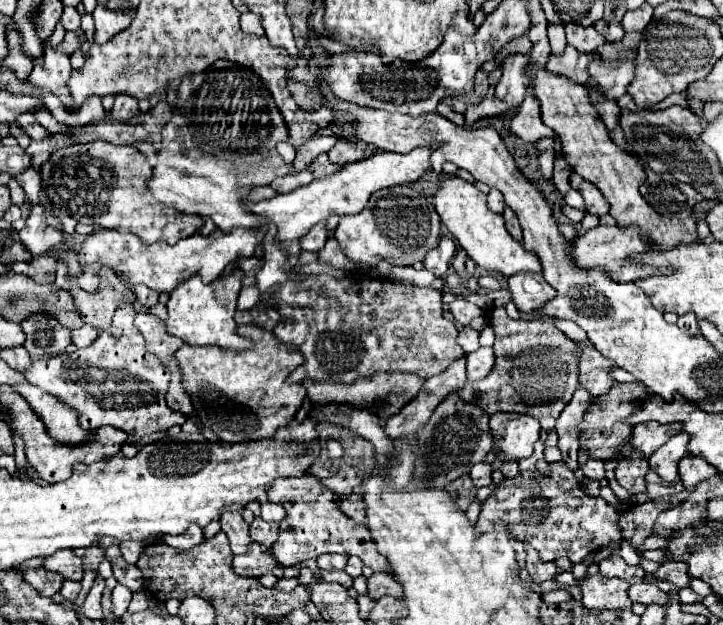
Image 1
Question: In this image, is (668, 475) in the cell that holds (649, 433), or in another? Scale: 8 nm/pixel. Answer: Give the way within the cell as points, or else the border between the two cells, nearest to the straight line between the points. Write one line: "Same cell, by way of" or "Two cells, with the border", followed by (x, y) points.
Two cells, with the border (648, 459), (661, 446), (663, 446), (663, 444), (666, 444), (673, 436), (675, 436), (675, 434), (681, 433), (682, 431)

